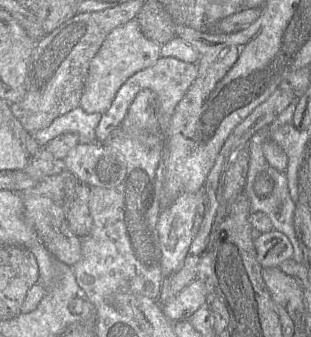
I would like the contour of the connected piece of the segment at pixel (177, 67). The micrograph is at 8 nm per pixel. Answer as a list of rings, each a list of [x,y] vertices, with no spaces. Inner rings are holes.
[[[160,56],[153,65],[136,72],[121,85],[114,97],[114,100],[112,101],[110,108],[102,114],[96,127],[96,142],[105,142],[119,128],[127,115],[135,96],[142,89],[150,89],[157,95],[158,120],[161,131],[165,134],[166,141],[167,130],[170,125],[170,117],[172,116],[177,104],[186,95],[197,75],[198,67],[196,63],[187,63],[175,57]]]

